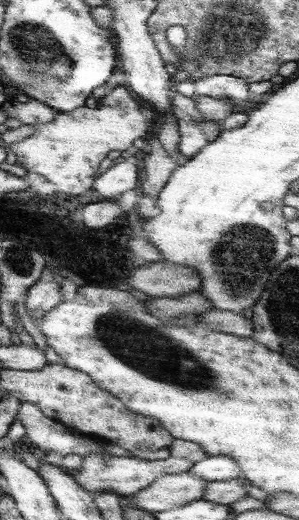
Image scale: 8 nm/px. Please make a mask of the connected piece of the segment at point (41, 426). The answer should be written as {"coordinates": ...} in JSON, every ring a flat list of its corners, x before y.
{"coordinates":[[21,402,16,420,24,424,30,443,44,451,54,451,62,457,70,454,86,457,91,453,111,455,88,436,75,436,64,424,46,417,34,404]]}

